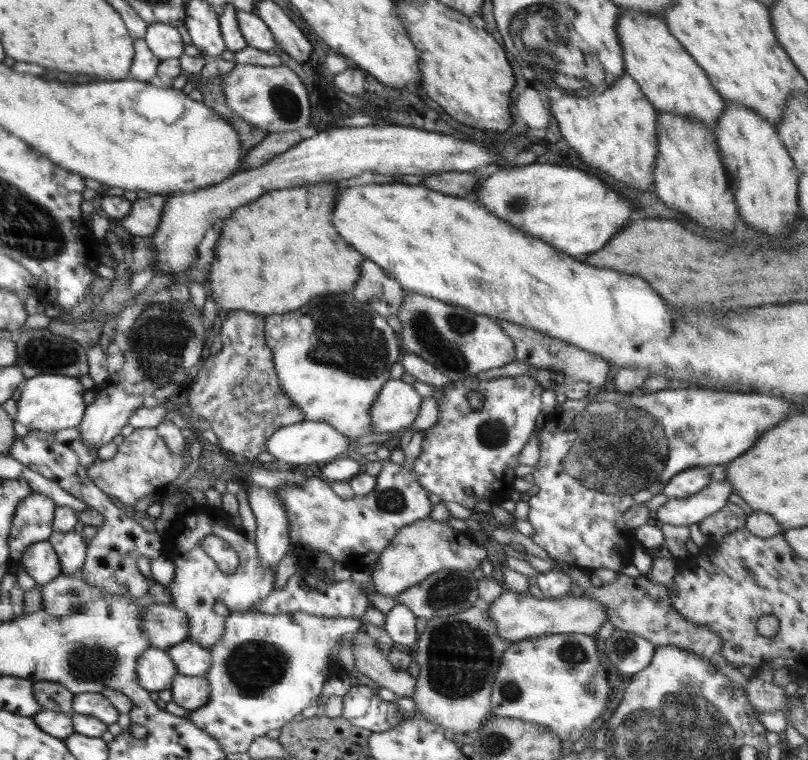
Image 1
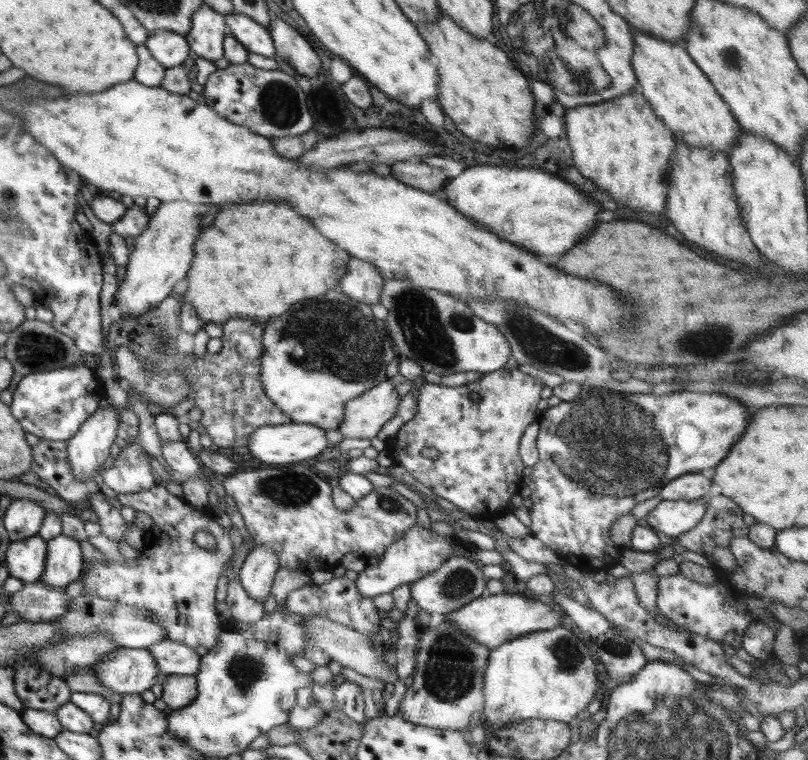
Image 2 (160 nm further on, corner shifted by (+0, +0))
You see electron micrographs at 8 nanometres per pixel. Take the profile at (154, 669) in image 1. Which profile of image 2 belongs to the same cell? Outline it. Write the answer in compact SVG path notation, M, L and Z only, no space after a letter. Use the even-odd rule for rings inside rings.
M118 648L117 652L101 658L100 664L92 672L106 688L118 694L143 693L152 687L156 676L160 676L157 662L145 648Z

